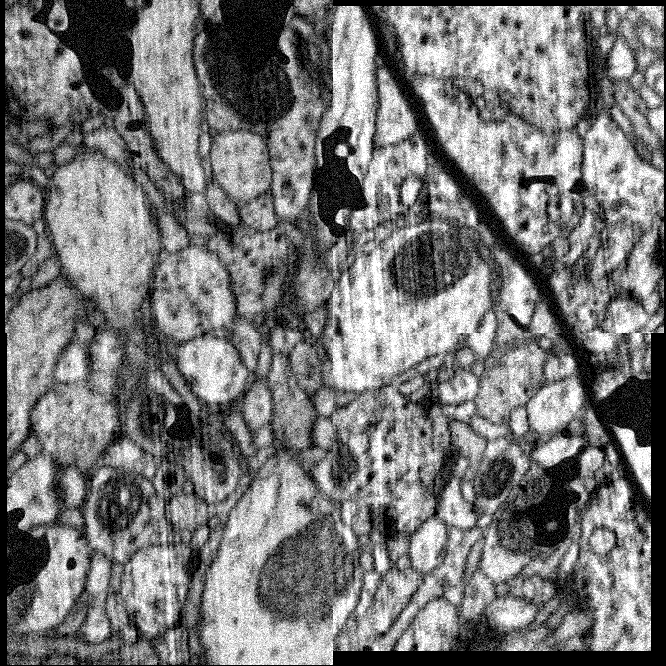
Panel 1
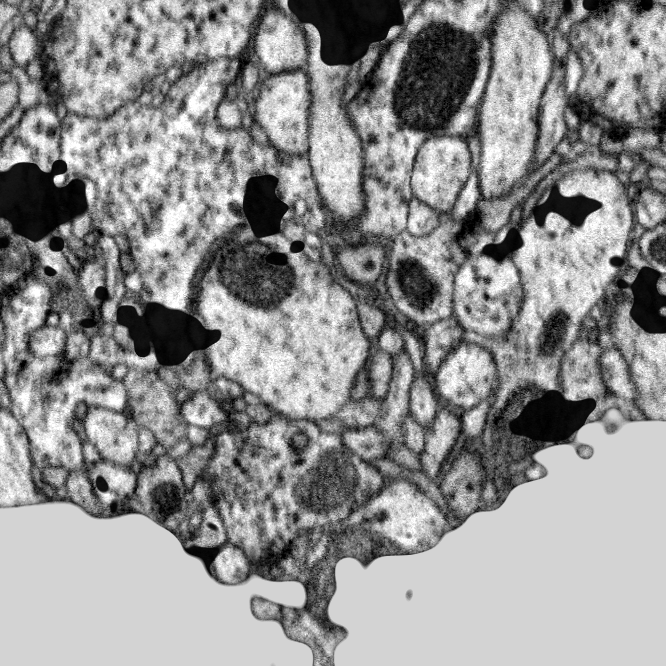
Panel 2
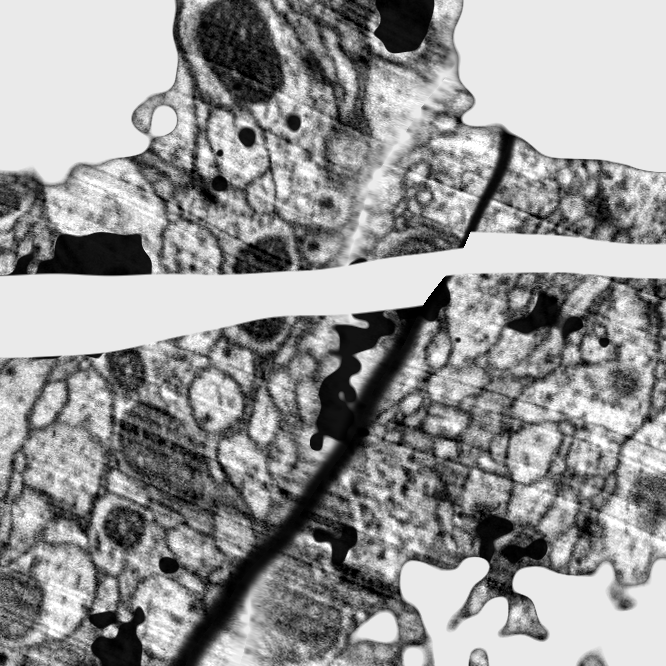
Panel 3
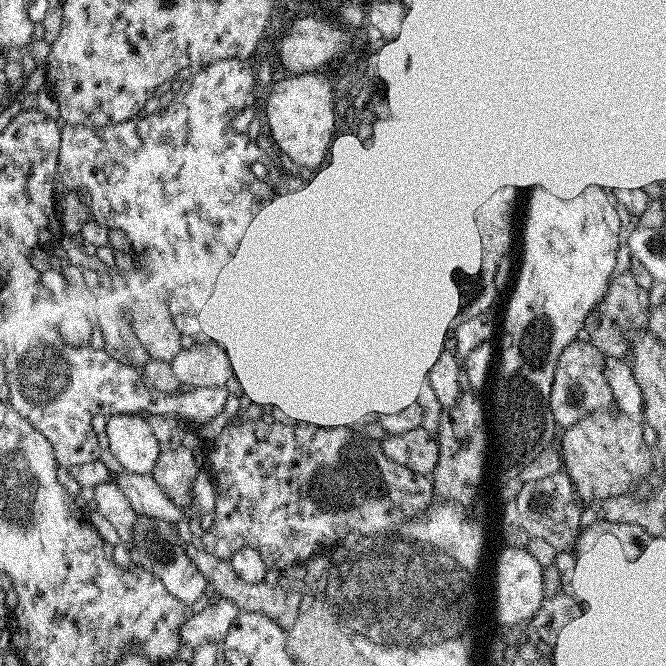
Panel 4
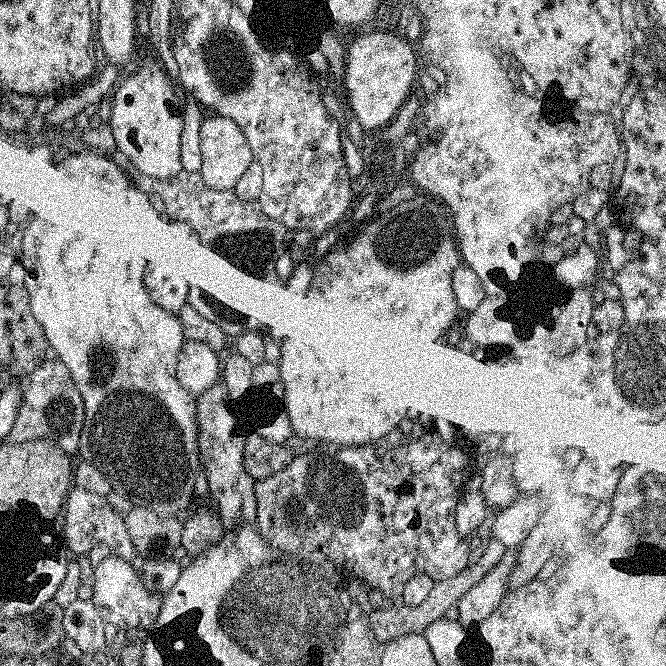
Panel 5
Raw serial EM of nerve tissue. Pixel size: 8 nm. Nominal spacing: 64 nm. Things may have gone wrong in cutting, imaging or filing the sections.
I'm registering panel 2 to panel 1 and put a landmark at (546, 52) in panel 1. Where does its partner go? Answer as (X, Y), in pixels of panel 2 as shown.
(98, 36)

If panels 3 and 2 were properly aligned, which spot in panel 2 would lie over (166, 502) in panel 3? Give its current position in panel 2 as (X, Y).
(518, 478)

